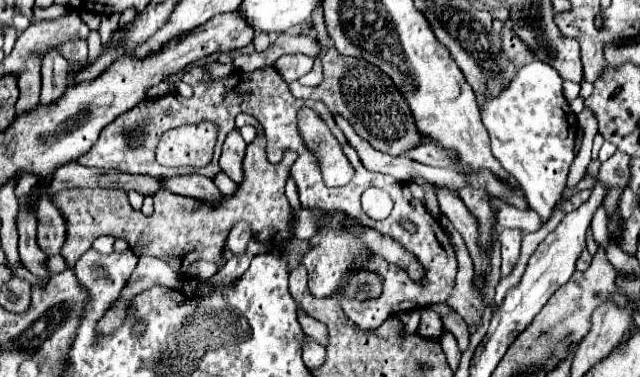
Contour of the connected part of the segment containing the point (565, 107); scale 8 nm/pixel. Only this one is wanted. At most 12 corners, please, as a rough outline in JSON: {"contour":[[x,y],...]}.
{"contour":[[551,65],[479,109],[493,155],[547,221],[577,117]]}

